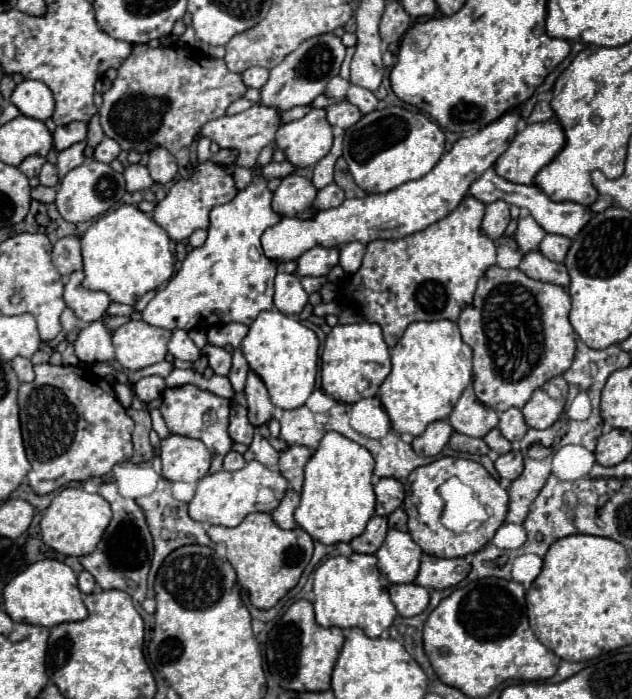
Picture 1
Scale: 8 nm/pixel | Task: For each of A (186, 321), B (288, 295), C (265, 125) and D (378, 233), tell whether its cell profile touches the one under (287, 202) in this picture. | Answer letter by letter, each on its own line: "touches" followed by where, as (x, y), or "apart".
A: touches (271, 206)
B: apart
C: apart
D: touches (290, 215)

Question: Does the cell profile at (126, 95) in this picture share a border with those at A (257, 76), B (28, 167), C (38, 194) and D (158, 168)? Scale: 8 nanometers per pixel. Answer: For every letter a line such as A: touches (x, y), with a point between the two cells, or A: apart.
A: touches (242, 81)
B: apart
C: apart
D: touches (167, 151)

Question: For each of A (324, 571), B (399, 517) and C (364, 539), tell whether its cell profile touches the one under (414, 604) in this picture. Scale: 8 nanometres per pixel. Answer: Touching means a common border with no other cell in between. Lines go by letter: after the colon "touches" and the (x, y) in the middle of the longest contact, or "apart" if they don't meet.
A: touches (391, 600)
B: apart
C: apart

